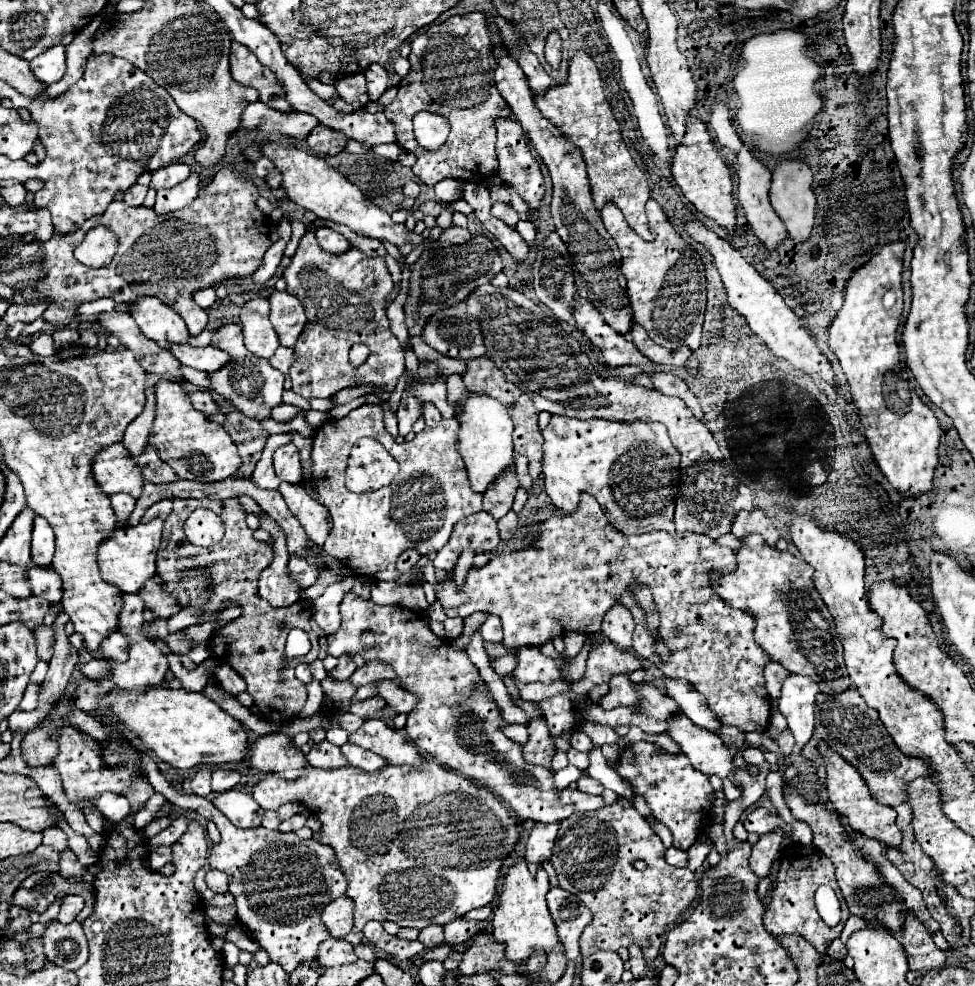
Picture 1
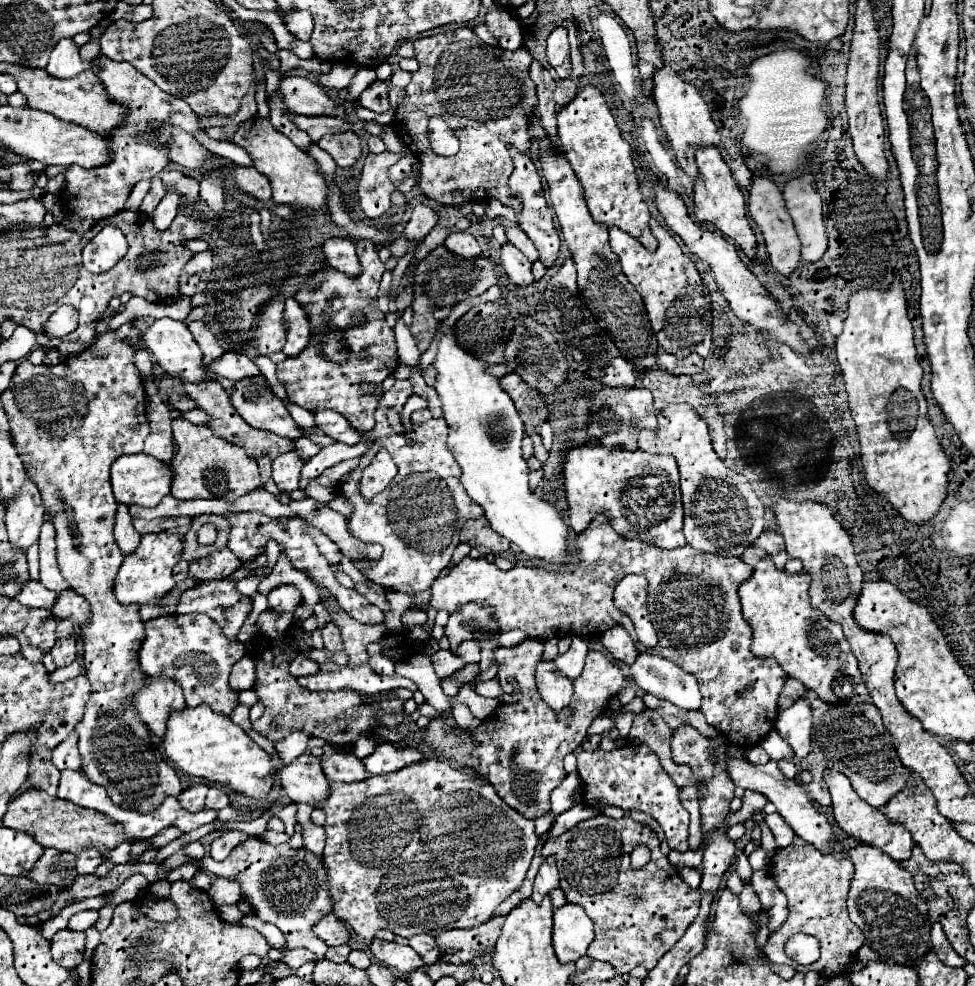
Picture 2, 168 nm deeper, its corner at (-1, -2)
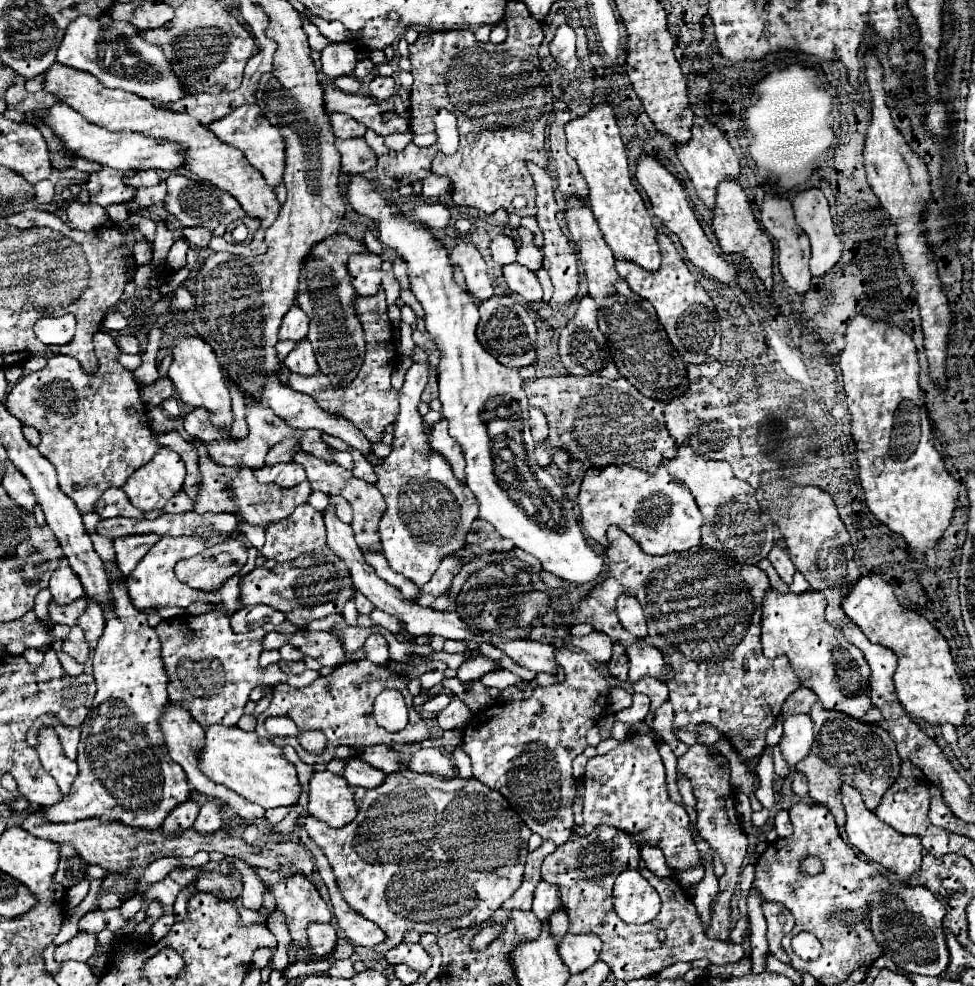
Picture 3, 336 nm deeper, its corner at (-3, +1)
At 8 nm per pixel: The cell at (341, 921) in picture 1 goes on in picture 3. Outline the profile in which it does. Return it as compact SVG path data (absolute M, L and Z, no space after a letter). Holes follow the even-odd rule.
M309 923L309 945L313 955L327 955L337 945L337 929L331 923Z

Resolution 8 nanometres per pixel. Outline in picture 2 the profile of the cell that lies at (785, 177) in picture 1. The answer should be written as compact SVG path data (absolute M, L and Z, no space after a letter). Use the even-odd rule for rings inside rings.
M815 178L787 182L783 188L783 198L803 244L803 260L821 260L823 252L827 252L827 232L823 222L823 200L817 192Z

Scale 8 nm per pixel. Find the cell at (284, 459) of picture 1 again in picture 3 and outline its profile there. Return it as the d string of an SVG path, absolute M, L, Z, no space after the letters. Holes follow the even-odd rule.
M295 461L291 463L279 463L273 467L263 467L261 471L255 469L255 477L261 483L277 483L279 487L295 487L305 479L305 469L297 465Z

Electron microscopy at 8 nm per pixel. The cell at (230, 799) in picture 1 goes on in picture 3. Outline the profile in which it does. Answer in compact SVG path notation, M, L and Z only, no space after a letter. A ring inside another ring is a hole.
M43 727L39 731L39 747L37 747L39 759L43 769L55 777L59 789L63 791L63 795L67 795L71 791L71 783L77 777L77 763L69 761L63 753L61 753L61 745L57 741L57 735L53 733L53 727Z

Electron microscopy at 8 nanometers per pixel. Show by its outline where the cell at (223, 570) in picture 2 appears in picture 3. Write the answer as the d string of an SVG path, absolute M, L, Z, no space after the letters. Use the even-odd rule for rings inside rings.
M239 532L235 533L217 533L217 535L197 535L197 537L161 537L151 549L149 553L139 561L139 565L135 567L135 571L127 577L127 591L129 591L129 597L131 597L131 603L137 607L137 609L151 609L151 607L187 607L189 603L193 601L207 601L207 603L225 603L225 611L231 615L231 609L241 609L241 603L237 601L239 597L239 581L241 575L233 576L223 583L221 589L215 589L215 591L199 591L199 589L191 589L189 585L181 583L177 577L175 577L175 563L181 561L181 559L187 559L187 557L193 557L209 547L213 547L215 543L223 541L225 536L238 534L237 539L247 547L247 553L249 553L249 561L243 565L241 569L241 575L246 575L249 571L253 571L256 567L256 559L259 556L258 550L247 541L245 535L241 535Z

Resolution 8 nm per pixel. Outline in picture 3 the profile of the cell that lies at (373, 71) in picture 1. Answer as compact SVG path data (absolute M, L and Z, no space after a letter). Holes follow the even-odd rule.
M375 77L369 83L369 95L377 101L385 101L395 95L395 79L393 77Z

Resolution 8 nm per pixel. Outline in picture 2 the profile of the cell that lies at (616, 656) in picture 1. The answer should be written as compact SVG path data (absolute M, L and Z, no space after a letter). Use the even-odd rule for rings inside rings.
M527 638L513 648L495 650L497 677L503 691L512 693L514 686L509 684L508 679L515 679L521 690L521 698L511 704L499 704L499 708L495 708L495 712L489 716L487 726L481 724L475 728L475 748L471 752L471 760L467 762L467 768L485 778L511 808L529 820L537 820L551 812L549 796L567 776L563 770L563 758L583 744L587 728L597 716L605 714L609 698L627 686L621 668L609 662L605 654L591 650L581 676L573 680L575 692L571 704L555 712L543 702L535 686L535 668L543 650L544 642L535 638Z

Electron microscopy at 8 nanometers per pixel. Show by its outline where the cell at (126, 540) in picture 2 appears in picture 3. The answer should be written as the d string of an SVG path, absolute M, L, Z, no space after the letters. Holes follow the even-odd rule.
M125 535L115 539L115 555L119 571L127 577L135 565L141 561L141 557L151 549L151 545L157 543L157 535Z

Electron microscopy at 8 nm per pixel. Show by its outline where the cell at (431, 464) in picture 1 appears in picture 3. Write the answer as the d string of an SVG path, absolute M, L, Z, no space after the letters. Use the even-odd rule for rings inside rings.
M413 363L399 391L399 413L393 423L391 453L375 465L375 487L385 495L385 515L379 521L379 537L387 553L389 567L419 587L437 571L447 553L465 545L465 535L479 515L477 497L453 475L449 461L431 449L431 427L425 425L417 411L419 397L427 385L427 367Z

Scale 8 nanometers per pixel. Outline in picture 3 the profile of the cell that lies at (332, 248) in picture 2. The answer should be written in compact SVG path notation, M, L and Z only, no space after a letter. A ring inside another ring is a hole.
M355 253L349 257L347 269L353 281L353 287L359 295L373 295L381 285L381 257L373 253Z

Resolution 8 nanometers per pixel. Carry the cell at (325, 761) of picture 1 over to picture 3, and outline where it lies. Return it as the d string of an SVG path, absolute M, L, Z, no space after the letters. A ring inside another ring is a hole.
M351 757L345 763L343 769L343 777L349 785L353 787L367 787L373 789L377 785L381 785L381 781L385 779L385 773L381 773L379 769L373 769L371 765L365 765L365 761L361 761L359 757Z

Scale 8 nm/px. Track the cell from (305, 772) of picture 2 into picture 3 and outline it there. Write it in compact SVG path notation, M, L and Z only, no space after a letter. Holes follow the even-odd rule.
M315 771L309 779L309 815L325 821L331 827L341 827L357 815L353 787L341 775Z

